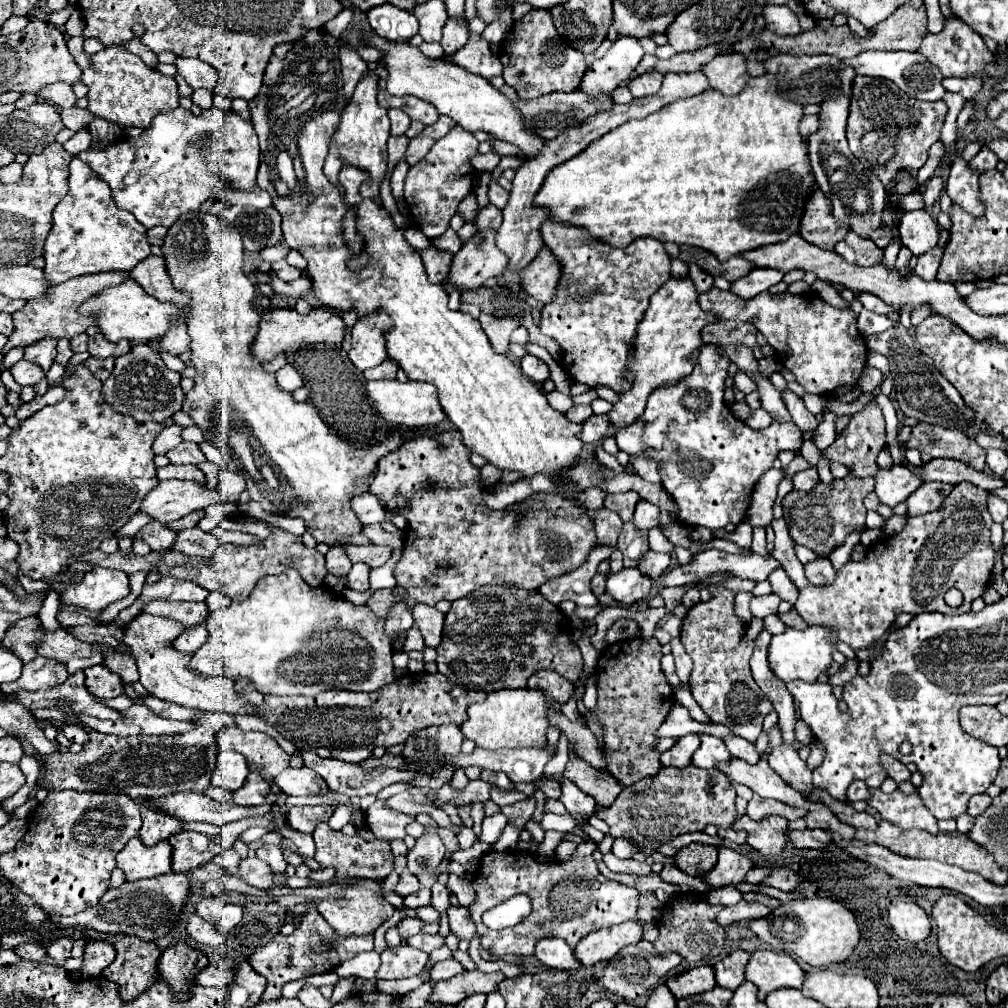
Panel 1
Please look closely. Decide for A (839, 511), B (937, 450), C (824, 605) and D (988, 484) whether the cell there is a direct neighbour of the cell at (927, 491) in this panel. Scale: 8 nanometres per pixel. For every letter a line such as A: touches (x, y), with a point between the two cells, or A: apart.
A: apart
B: apart
C: touches (936, 509)
D: touches (938, 481)

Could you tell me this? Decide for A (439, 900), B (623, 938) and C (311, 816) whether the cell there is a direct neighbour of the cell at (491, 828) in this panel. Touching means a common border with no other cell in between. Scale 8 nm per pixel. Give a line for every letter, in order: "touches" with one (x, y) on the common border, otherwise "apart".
A: apart
B: apart
C: apart

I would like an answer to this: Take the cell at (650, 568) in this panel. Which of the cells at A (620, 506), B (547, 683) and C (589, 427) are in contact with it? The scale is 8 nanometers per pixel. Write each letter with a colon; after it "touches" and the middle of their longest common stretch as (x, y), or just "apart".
A: apart
B: apart
C: apart

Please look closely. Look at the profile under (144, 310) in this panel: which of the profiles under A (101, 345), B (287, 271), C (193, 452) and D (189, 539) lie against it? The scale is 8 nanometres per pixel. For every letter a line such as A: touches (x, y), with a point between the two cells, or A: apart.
A: touches (112, 341)
B: apart
C: apart
D: apart

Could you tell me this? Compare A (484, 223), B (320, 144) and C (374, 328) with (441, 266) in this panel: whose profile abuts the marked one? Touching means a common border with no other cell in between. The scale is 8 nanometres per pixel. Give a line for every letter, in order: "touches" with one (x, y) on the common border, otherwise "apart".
A: apart
B: touches (425, 270)
C: apart

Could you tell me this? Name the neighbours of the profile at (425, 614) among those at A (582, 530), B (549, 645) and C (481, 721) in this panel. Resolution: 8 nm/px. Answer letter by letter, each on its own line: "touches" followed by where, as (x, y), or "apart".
A: touches (424, 604)
B: touches (442, 631)
C: apart

